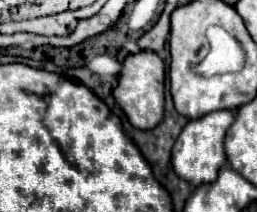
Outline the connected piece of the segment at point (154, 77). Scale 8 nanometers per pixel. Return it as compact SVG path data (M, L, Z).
M138 52L124 60L122 72L118 76L118 86L114 88L114 98L128 116L130 124L140 130L154 128L164 116L164 62L156 52Z

